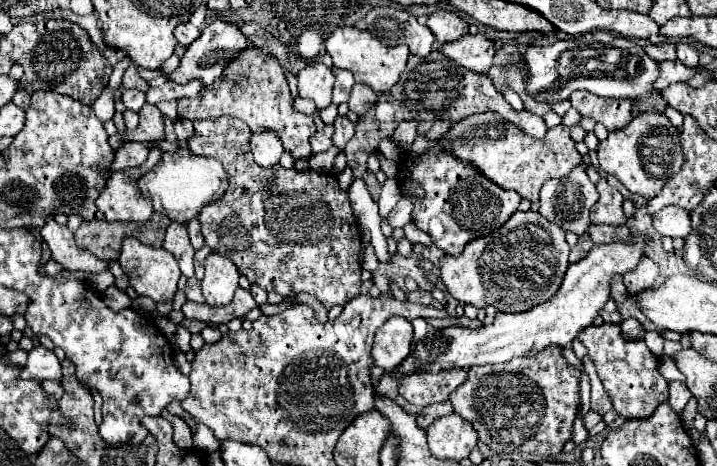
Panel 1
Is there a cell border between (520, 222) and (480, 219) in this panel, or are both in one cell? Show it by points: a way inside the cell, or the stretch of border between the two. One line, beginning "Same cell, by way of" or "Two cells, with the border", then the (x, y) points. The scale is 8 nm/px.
Two cells, with the border (444, 254), (460, 255), (471, 241), (484, 237), (495, 231), (495, 229), (499, 229), (511, 218), (511, 215), (518, 211)

